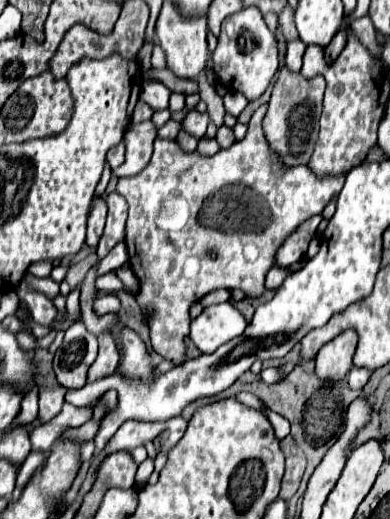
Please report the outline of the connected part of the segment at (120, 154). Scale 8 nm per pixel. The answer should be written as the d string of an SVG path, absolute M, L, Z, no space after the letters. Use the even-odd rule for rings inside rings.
M120 142L118 146L114 146L114 150L110 150L110 152L108 152L106 162L110 164L110 168L112 168L112 170L116 170L116 168L118 168L118 166L124 162L124 152L126 152L124 142Z

